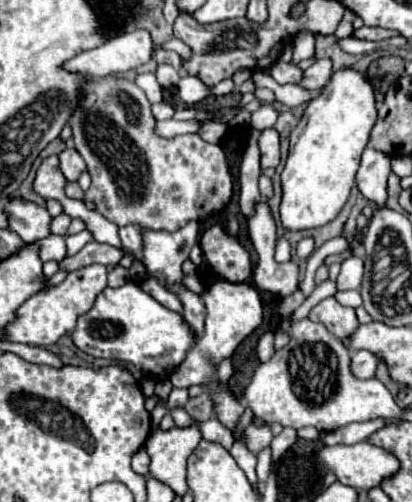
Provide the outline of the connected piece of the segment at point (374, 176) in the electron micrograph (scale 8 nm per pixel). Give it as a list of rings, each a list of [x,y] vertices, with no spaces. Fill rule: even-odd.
[[[365,147],[361,155],[361,167],[357,171],[357,185],[359,191],[377,203],[385,201],[385,193],[381,197],[375,197],[375,191],[385,191],[387,189],[387,177],[389,177],[389,157],[383,151],[377,151],[373,147]]]

